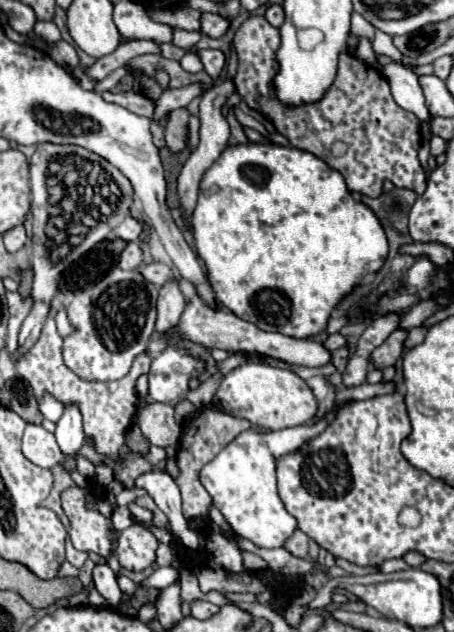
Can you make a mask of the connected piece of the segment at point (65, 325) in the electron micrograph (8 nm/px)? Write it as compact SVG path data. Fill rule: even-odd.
M58 310L55 320L57 330L63 338L72 333L73 328L68 320L66 310Z

